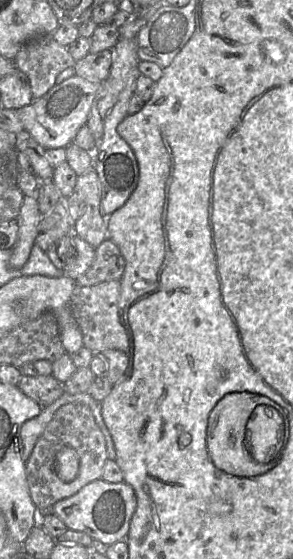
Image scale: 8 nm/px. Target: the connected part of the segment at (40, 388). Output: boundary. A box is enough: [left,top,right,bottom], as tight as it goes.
[17,375,64,408]

